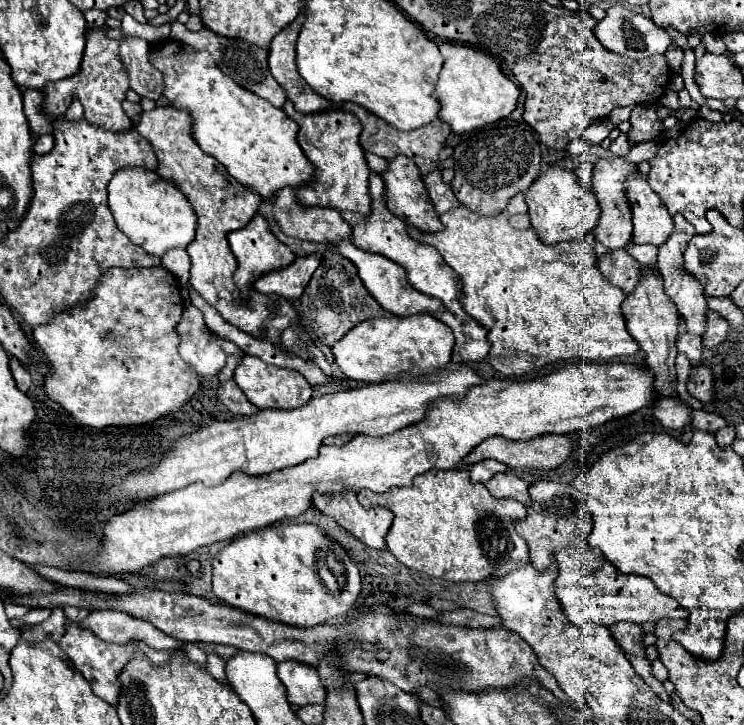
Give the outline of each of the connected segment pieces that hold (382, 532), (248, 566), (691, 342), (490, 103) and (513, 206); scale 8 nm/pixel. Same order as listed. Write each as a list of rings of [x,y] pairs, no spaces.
[[[314,494],[314,506],[366,546],[386,550],[384,536],[388,534],[394,518],[386,508],[368,510],[358,502],[356,494],[342,494],[340,498]]]
[[[312,524],[268,526],[238,536],[214,558],[212,566],[212,592],[220,602],[288,626],[314,628],[336,616],[344,616],[360,594],[360,574],[356,564],[342,546],[336,546],[336,542],[324,538],[324,532]]]
[[[682,336],[678,340],[678,352],[686,354],[690,362],[698,362],[702,354],[702,338],[700,336]]]
[[[444,42],[440,52],[444,56],[444,68],[436,84],[436,96],[442,104],[438,114],[454,132],[462,134],[498,122],[516,108],[520,88],[502,72],[492,56],[456,42]]]
[[[516,194],[506,208],[508,214],[524,214],[526,212],[526,202],[524,202],[524,194]]]

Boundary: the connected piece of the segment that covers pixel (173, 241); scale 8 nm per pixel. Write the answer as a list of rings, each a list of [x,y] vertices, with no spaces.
[[[120,168],[108,184],[108,206],[120,232],[148,254],[164,256],[170,248],[186,248],[196,234],[198,218],[186,194],[176,184],[160,178],[148,168]]]

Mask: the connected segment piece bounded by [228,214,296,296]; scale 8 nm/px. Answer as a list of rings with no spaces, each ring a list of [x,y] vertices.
[[[256,214],[244,228],[234,230],[228,234],[228,242],[230,248],[238,260],[238,270],[234,274],[234,282],[238,286],[238,290],[246,296],[248,294],[248,286],[262,274],[270,272],[270,270],[278,270],[278,268],[286,268],[294,262],[296,256],[292,256],[292,250],[282,244],[272,232],[270,232],[270,224],[262,214]]]

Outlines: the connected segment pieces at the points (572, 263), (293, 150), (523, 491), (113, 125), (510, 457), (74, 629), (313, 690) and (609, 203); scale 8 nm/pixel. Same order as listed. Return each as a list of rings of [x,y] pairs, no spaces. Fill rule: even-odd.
[[[466,206],[450,210],[440,216],[444,230],[438,234],[422,234],[410,226],[410,236],[422,244],[434,246],[446,264],[462,280],[462,304],[464,310],[476,318],[480,326],[488,330],[492,350],[488,362],[504,378],[520,378],[542,370],[548,364],[586,358],[592,362],[606,362],[612,358],[624,358],[638,352],[638,344],[626,330],[626,318],[622,314],[622,302],[626,294],[612,286],[596,266],[596,254],[586,240],[562,242],[546,246],[538,240],[536,232],[516,230],[508,226],[508,218],[498,214],[496,218],[470,212]]]
[[[168,42],[172,50],[166,48],[166,54],[162,52],[162,46],[152,54],[152,64],[162,68],[164,74],[164,96],[172,102],[176,108],[186,108],[192,114],[192,134],[198,142],[198,146],[214,156],[218,162],[222,162],[228,170],[230,176],[234,176],[244,188],[252,190],[254,194],[260,194],[262,200],[272,200],[274,194],[282,188],[298,188],[308,184],[314,178],[314,166],[312,162],[304,156],[302,148],[298,146],[296,134],[298,134],[298,124],[290,120],[280,108],[274,108],[268,100],[262,100],[260,96],[254,96],[252,92],[240,88],[236,82],[232,82],[218,66],[208,58],[208,54],[184,48],[178,42]]]
[[[510,472],[494,474],[494,476],[488,480],[486,488],[490,490],[492,496],[514,498],[514,500],[518,500],[518,502],[522,502],[522,504],[524,504],[524,498],[530,498],[530,494],[528,494],[528,484],[526,484],[522,478],[510,474]]]
[[[106,26],[88,30],[86,50],[84,50],[84,58],[82,58],[82,66],[78,74],[74,74],[72,78],[64,78],[60,82],[48,82],[42,88],[42,94],[46,98],[42,106],[42,114],[50,122],[54,122],[56,118],[62,118],[72,98],[78,96],[84,106],[84,118],[90,124],[98,124],[110,132],[126,132],[132,126],[132,120],[122,110],[122,100],[126,98],[126,92],[128,92],[128,72],[122,66],[120,56],[118,56],[120,42],[108,38],[104,30]]]
[[[544,434],[538,438],[532,438],[528,442],[512,442],[512,440],[504,440],[500,436],[494,438],[486,438],[480,446],[476,446],[476,450],[472,450],[472,454],[468,454],[462,460],[462,466],[470,466],[476,462],[482,462],[486,458],[498,460],[502,464],[506,464],[508,468],[558,468],[570,454],[574,452],[574,442],[570,436],[556,436],[556,434]]]
[[[68,622],[66,624],[66,634],[62,636],[62,640],[58,642],[60,648],[64,650],[64,654],[68,656],[68,660],[72,662],[72,666],[76,670],[80,670],[80,674],[90,682],[92,686],[92,692],[96,696],[100,696],[104,702],[108,702],[110,706],[116,708],[118,704],[118,698],[120,698],[120,672],[124,670],[124,666],[132,660],[134,652],[140,648],[142,654],[148,656],[150,664],[154,664],[156,668],[158,666],[166,666],[170,662],[170,652],[168,650],[152,650],[148,648],[144,642],[128,642],[128,644],[112,644],[112,642],[104,642],[100,640],[92,630],[88,628],[82,628],[80,624],[76,622]]]
[[[294,660],[280,662],[278,678],[286,686],[286,696],[290,704],[296,704],[296,706],[324,704],[326,688],[314,666],[298,664]]]
[[[608,158],[594,164],[594,178],[592,178],[592,192],[596,194],[596,200],[600,204],[600,220],[594,228],[596,242],[604,244],[608,250],[624,248],[626,242],[632,238],[632,210],[626,198],[626,182],[636,172],[636,164],[624,160],[624,158]]]

